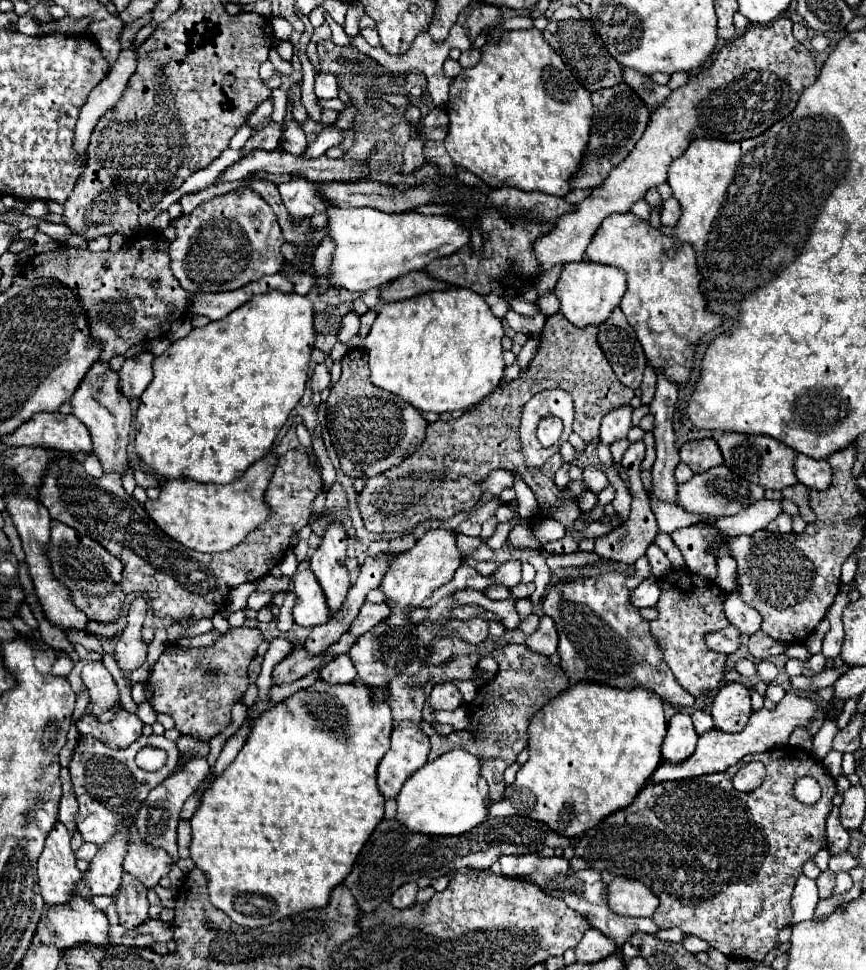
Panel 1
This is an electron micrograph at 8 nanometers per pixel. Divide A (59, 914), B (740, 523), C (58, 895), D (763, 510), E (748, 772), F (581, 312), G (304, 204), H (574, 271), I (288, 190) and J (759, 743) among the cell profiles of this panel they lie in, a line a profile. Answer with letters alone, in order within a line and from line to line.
A
B D
C
E
F H
G I
J

